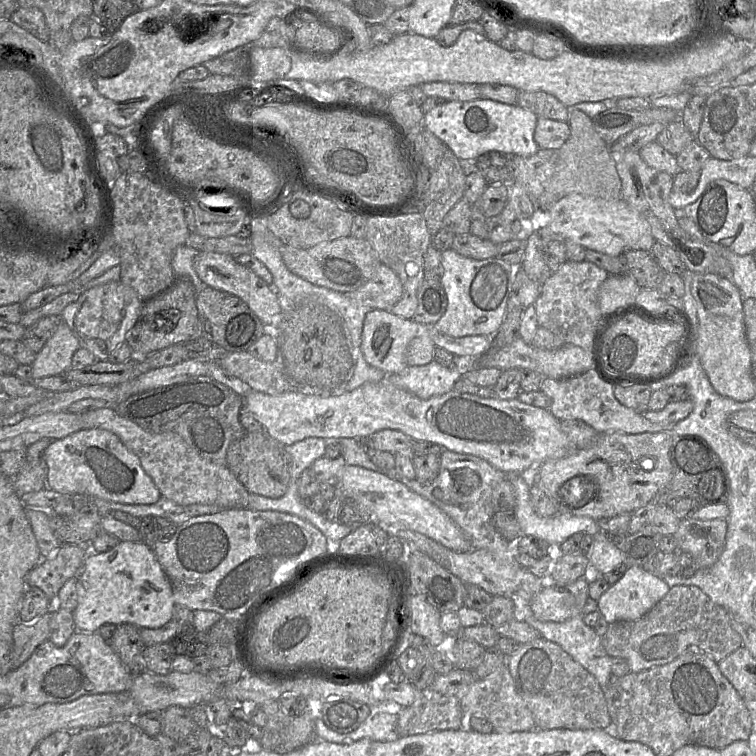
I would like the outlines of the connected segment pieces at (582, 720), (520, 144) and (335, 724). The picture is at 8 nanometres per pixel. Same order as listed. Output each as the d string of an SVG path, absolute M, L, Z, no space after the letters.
M543 637L522 644L505 665L533 715L536 729L612 731L607 703L597 680L558 644Z
M491 99L445 101L423 114L423 125L440 139L459 160L475 160L487 152L509 156L532 156L540 149L534 140L538 116L519 105Z
M330 696L322 701L321 718L329 729L337 733L349 733L358 728L373 711L364 703Z

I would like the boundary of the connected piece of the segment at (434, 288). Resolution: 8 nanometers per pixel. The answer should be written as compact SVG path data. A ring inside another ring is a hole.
M425 280L417 291L417 309L412 318L416 323L433 326L447 309L447 296L440 281Z

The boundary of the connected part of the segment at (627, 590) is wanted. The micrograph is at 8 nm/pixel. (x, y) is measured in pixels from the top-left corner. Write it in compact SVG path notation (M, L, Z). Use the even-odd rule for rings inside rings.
M633 566L627 569L623 577L609 589L598 600L599 612L610 624L617 621L635 621L646 615L669 591L670 587L662 579L663 575L655 575L639 566Z

